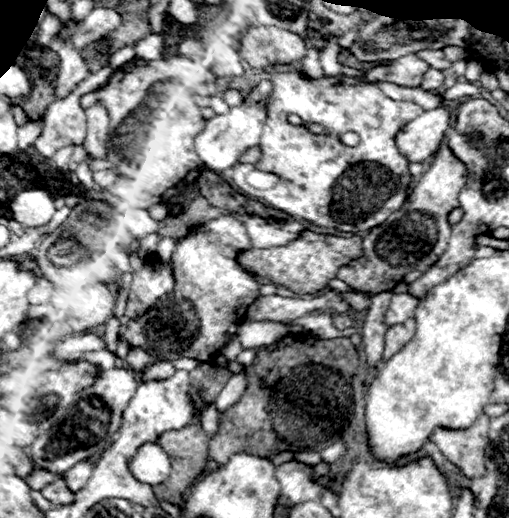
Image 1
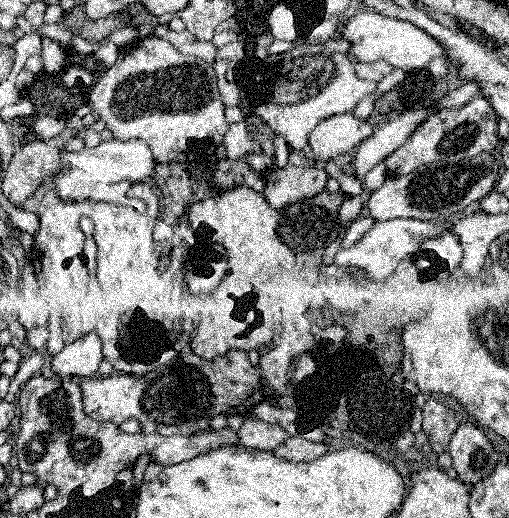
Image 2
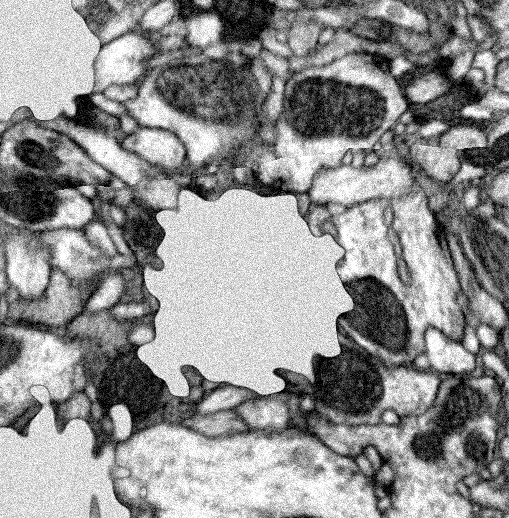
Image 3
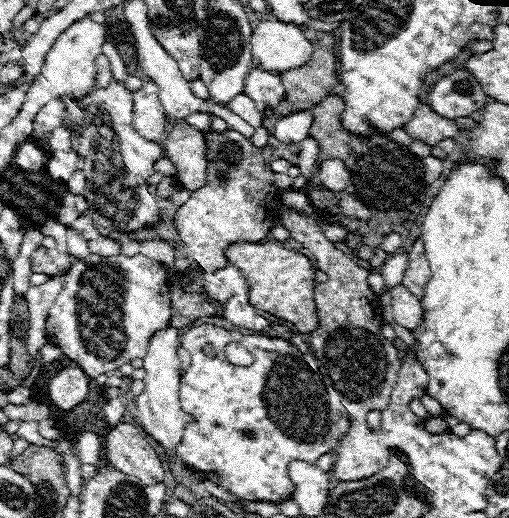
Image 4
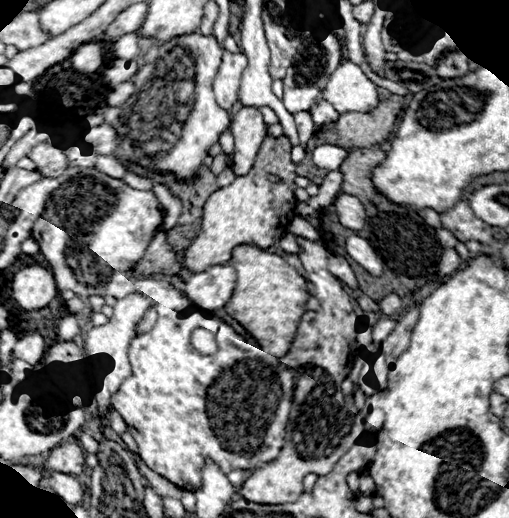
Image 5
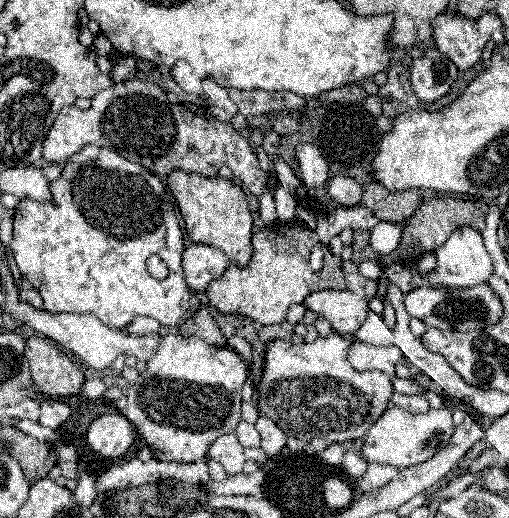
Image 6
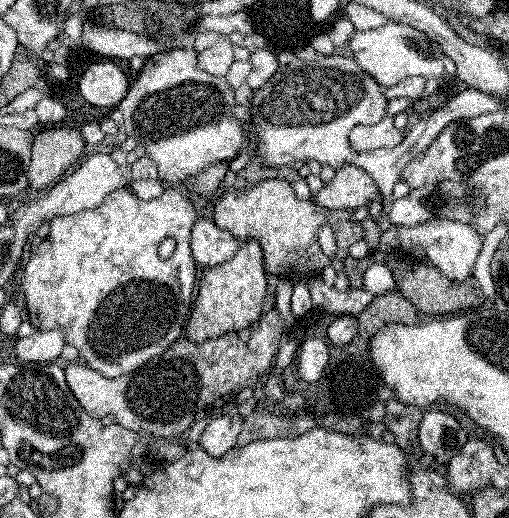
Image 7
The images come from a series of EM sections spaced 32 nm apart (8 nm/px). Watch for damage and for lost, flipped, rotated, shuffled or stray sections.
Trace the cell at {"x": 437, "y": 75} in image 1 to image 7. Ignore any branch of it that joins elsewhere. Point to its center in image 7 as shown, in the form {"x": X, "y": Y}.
{"x": 10, "y": 320}

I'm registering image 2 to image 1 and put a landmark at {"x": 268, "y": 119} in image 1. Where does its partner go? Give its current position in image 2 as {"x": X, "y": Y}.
{"x": 100, "y": 202}

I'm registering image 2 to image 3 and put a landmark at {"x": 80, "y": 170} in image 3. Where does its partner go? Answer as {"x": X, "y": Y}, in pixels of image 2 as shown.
{"x": 413, "y": 157}

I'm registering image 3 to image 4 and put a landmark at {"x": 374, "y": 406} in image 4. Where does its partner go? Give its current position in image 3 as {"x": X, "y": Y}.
{"x": 380, "y": 413}

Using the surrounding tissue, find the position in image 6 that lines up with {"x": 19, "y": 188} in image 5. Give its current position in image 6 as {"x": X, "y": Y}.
{"x": 190, "y": 463}

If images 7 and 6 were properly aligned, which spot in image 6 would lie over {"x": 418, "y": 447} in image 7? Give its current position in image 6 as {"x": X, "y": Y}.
{"x": 408, "y": 67}

